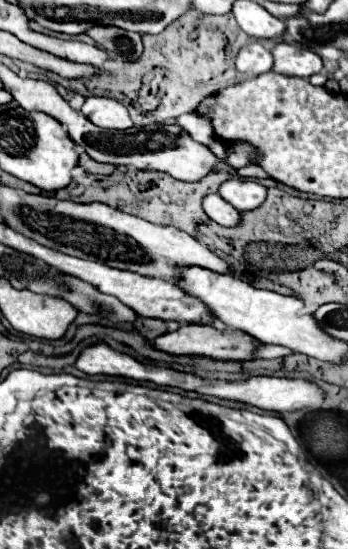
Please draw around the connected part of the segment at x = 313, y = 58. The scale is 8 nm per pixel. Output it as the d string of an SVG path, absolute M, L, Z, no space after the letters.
M279 42L273 50L273 56L275 56L273 72L277 72L277 74L309 78L309 76L321 72L321 68L323 68L323 60L315 52L299 46L299 44Z

